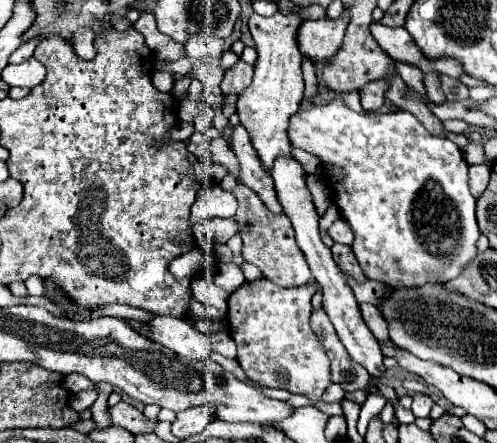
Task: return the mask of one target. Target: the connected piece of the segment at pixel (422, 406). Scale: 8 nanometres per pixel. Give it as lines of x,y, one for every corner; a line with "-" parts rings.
415,394
413,396
411,410
413,410
415,416
429,416
431,408
433,408
433,400
429,396
425,396
425,394

